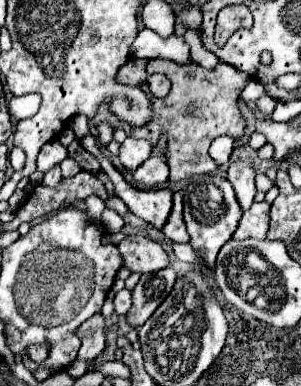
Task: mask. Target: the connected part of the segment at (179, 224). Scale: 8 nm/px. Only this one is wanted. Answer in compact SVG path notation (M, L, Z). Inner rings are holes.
M180 191L174 193L174 205L170 211L170 219L168 223L162 227L162 233L178 243L186 243L188 241L188 233L183 219L183 194Z

